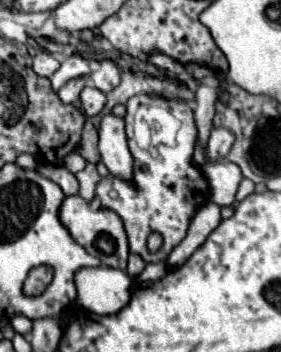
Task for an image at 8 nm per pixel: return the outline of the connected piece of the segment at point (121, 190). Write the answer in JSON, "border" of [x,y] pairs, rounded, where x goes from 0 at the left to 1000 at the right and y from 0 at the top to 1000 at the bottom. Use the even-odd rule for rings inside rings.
{"border":[[[473,273],[452,290],[452,324],[445,324],[445,358],[452,358],[452,398],[459,426],[473,438],[473,506],[466,517],[445,517],[409,500],[359,506],[345,523],[345,563],[359,568],[367,591],[409,597],[452,653],[452,676],[466,688],[466,716],[495,722],[516,744],[580,744],[601,716],[658,676],[665,648],[701,608],[701,597],[744,574],[744,523],[722,500],[708,472],[687,472],[687,420],[701,403],[701,358],[687,347],[687,313],[651,284],[587,284],[587,278],[537,278],[537,273]],[[537,659],[566,659],[580,670],[580,705],[552,722],[523,710],[523,670]]]}

